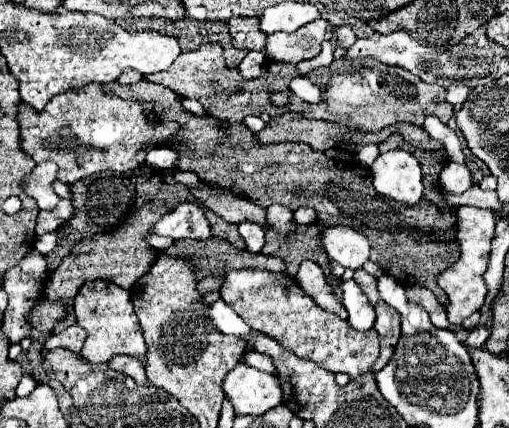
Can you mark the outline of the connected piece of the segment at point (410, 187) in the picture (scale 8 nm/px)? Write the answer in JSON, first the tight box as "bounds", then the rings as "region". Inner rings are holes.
{"bounds":[371,151,423,205],"region":[[[387,151],[379,155],[371,165],[371,177],[379,195],[403,205],[415,205],[423,196],[419,163],[407,151]]]}

